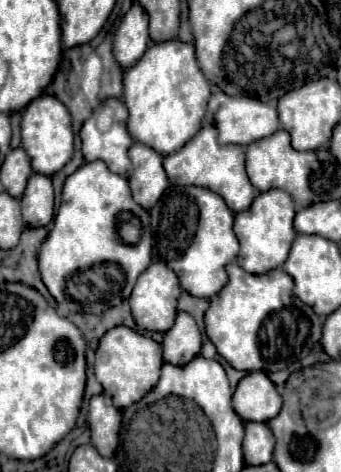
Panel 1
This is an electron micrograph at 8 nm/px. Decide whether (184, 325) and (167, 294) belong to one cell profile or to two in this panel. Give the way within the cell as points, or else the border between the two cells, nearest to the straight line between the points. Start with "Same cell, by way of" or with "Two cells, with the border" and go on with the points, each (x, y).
Two cells, with the border (164, 333), (167, 333), (167, 330), (170, 330), (173, 327), (178, 311)

